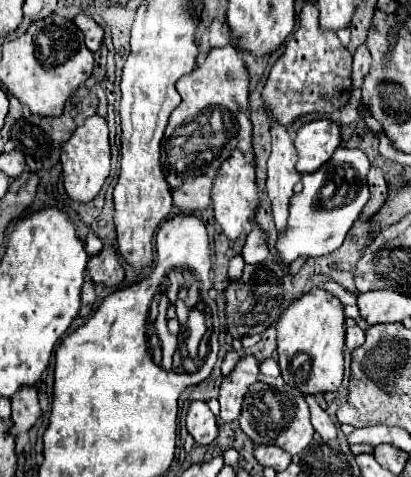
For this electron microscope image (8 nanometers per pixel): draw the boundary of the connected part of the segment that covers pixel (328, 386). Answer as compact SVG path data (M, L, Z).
M322 288L304 292L284 310L278 322L278 364L284 382L302 394L336 392L344 372L344 310L342 302Z

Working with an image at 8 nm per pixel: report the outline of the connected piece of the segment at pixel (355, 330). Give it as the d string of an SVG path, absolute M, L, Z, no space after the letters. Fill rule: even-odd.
M346 326L346 346L354 350L364 344L364 330L360 326Z

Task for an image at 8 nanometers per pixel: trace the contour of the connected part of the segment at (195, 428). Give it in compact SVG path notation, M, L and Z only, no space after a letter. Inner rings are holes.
M192 400L188 404L186 414L186 428L194 436L194 440L202 446L208 446L218 436L218 422L216 416L210 412L208 404L202 400Z

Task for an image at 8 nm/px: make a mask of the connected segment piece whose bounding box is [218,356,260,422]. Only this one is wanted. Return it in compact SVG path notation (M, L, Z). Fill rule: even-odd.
M242 356L236 364L234 372L224 376L220 386L220 414L218 420L232 422L240 416L244 394L248 392L248 386L258 380L258 360L254 356Z

